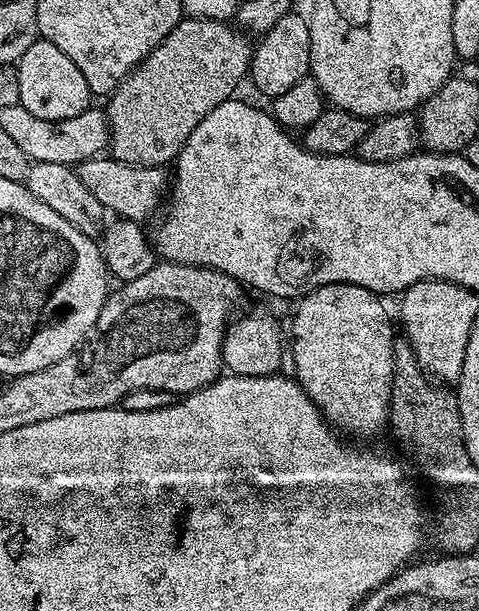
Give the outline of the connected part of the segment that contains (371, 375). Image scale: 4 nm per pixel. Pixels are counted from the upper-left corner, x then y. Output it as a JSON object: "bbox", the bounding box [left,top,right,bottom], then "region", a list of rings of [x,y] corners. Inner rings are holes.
{"bbox":[288,283,396,441],"region":[[[329,283],[323,287],[318,287],[314,291],[310,291],[307,295],[303,295],[297,300],[298,307],[292,311],[292,333],[288,338],[288,344],[292,349],[292,354],[296,357],[296,378],[298,384],[302,386],[308,393],[308,397],[318,406],[322,412],[323,419],[330,424],[331,427],[339,432],[345,433],[347,436],[359,435],[359,440],[370,441],[373,435],[378,435],[388,427],[390,417],[390,398],[392,397],[392,373],[394,372],[394,341],[396,338],[396,327],[390,324],[390,315],[386,312],[386,307],[381,298],[375,295],[373,291],[364,289],[360,285],[352,285],[351,283]]]}

